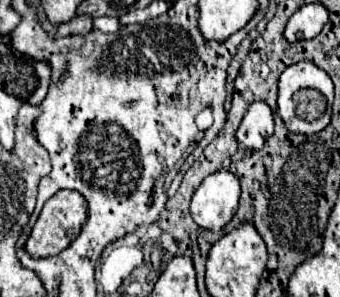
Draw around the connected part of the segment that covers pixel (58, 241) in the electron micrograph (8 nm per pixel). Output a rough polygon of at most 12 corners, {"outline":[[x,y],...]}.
{"outline":[[51,197],[25,243],[33,259],[61,253],[81,233],[87,201]]}

